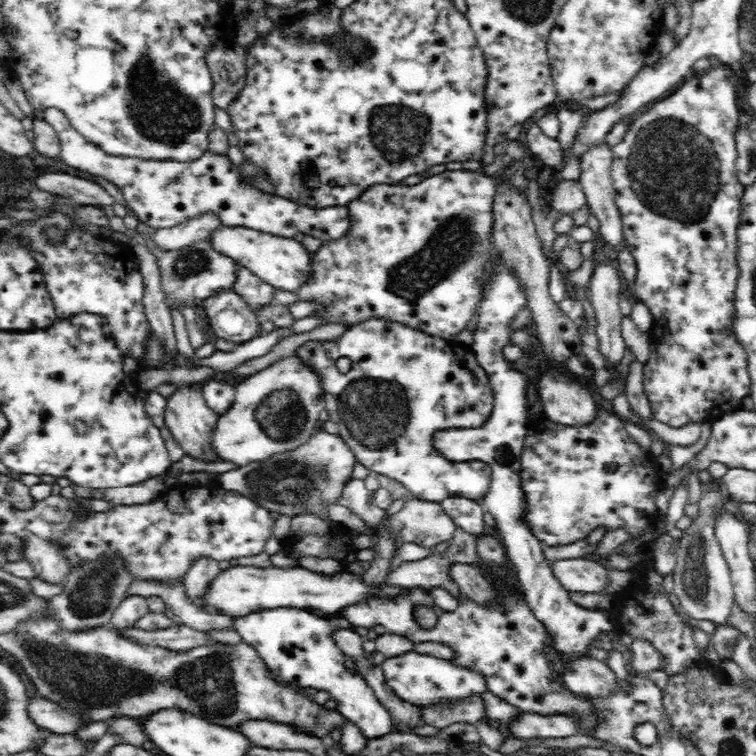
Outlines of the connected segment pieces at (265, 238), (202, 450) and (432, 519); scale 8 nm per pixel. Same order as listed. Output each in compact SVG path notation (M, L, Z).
M220 225L206 239L214 251L232 259L239 267L248 268L275 289L295 292L309 275L310 253L292 237L258 231L248 225Z
M176 385L176 390L166 398L164 406L164 424L172 432L175 440L184 450L186 456L202 462L217 462L211 448L209 448L209 436L217 415L204 401L199 385Z
M412 496L398 512L389 515L390 524L404 543L416 543L424 548L434 548L454 537L455 522L444 512L439 502Z

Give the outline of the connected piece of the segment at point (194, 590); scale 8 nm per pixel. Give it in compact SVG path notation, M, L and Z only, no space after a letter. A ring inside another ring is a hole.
M206 555L192 559L188 570L185 570L182 579L186 594L197 606L204 606L203 590L218 571L218 560Z

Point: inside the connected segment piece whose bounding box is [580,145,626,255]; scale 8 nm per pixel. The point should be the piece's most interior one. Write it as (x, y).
(596, 165)

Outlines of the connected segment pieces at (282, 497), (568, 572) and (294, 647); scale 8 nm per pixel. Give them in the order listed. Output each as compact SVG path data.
M322 431L294 450L219 473L215 484L248 497L269 511L291 517L307 512L328 517L326 506L336 504L341 484L352 476L355 465L355 455L346 442L338 435Z
M585 558L549 561L553 577L570 592L602 592L608 586L606 563Z
M284 606L263 609L235 619L235 631L281 678L306 688L326 690L336 700L338 713L356 723L369 738L382 737L394 730L392 713L380 703L372 687L359 673L346 668L347 656L334 645L332 639L332 630L349 626L340 616L330 622L304 609Z

